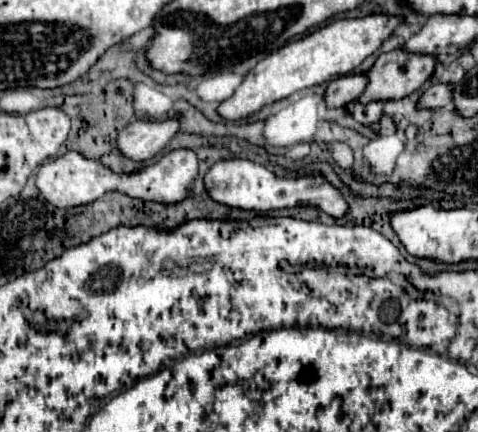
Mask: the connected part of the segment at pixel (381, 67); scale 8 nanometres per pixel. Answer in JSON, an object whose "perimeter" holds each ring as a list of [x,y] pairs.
{"perimeter":[[[394,49],[388,53],[382,53],[376,63],[372,65],[370,73],[370,85],[366,87],[366,93],[362,93],[360,101],[362,103],[370,103],[376,99],[388,101],[388,99],[402,99],[406,95],[410,95],[412,91],[420,89],[424,85],[424,81],[428,81],[436,69],[438,59],[434,55],[426,55],[426,53],[408,53],[404,49]]]}

